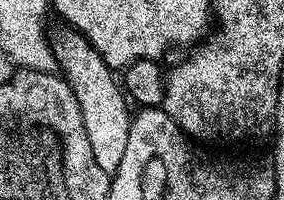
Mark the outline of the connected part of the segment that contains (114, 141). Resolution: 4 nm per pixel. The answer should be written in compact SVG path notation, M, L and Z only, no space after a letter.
M73 29L62 30L66 31L60 32L58 36L55 34L52 39L54 56L58 62L57 70L64 76L66 84L74 90L74 96L80 105L80 117L84 117L84 133L88 133L88 145L92 145L92 157L96 157L100 169L113 173L116 169L120 169L120 161L124 158L124 148L128 145L132 111L126 108L127 96L115 72L102 60L100 53L96 53L93 45Z

